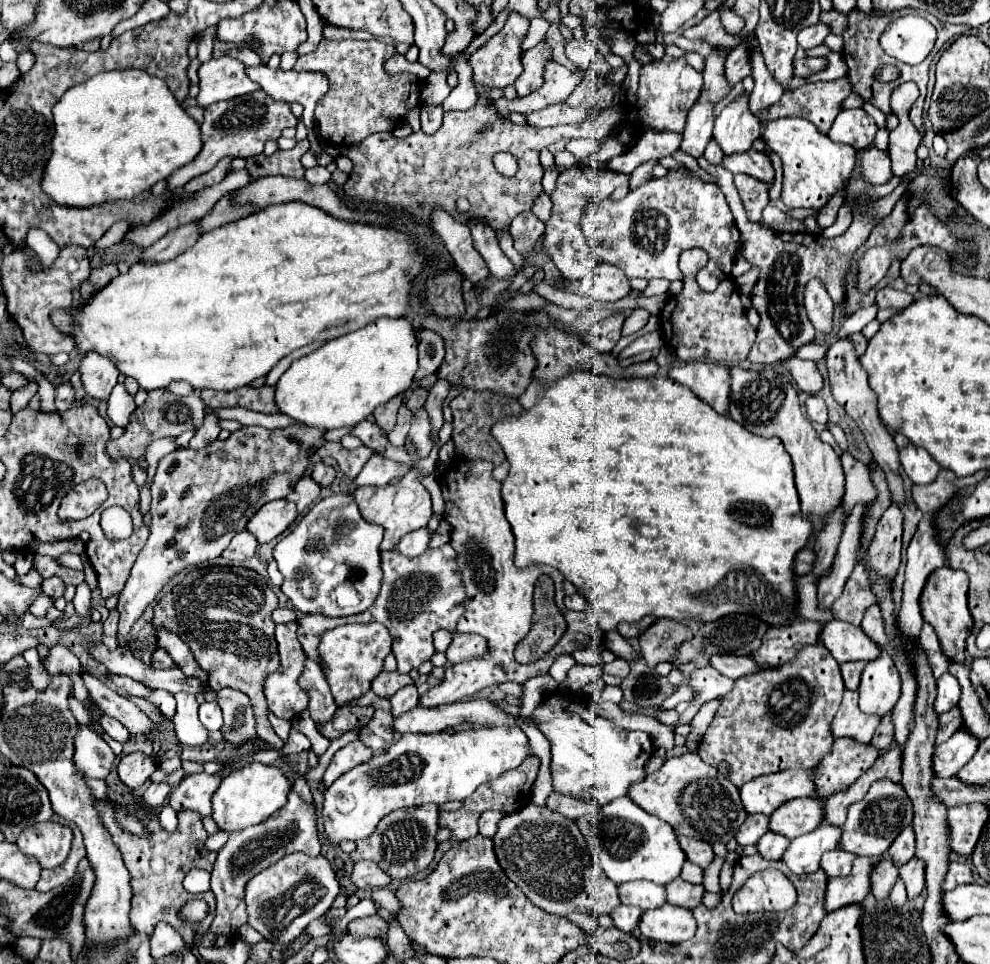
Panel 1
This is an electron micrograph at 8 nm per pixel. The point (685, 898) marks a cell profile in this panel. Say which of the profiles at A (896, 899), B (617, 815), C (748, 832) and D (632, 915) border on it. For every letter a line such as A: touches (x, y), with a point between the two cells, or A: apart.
A: apart
B: touches (672, 880)
C: apart
D: apart

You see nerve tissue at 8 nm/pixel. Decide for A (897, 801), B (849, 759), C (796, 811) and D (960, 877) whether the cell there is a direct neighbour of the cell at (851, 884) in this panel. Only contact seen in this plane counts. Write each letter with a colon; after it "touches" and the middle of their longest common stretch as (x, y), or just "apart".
A: touches (872, 856)
B: apart
C: apart
D: apart

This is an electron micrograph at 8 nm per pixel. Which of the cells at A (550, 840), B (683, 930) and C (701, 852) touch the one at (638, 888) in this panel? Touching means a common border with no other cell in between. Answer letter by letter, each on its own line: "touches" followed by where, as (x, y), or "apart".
A: touches (618, 894)
B: touches (655, 908)
C: apart

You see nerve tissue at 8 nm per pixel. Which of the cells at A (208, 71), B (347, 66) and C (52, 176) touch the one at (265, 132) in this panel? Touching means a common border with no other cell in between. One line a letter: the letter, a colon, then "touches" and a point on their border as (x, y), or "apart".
A: touches (232, 98)
B: apart
C: touches (194, 156)

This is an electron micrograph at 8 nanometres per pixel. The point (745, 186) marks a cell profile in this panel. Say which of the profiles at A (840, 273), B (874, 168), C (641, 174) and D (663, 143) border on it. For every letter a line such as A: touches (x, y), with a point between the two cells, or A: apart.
A: touches (742, 201)
B: apart
C: apart
D: apart

